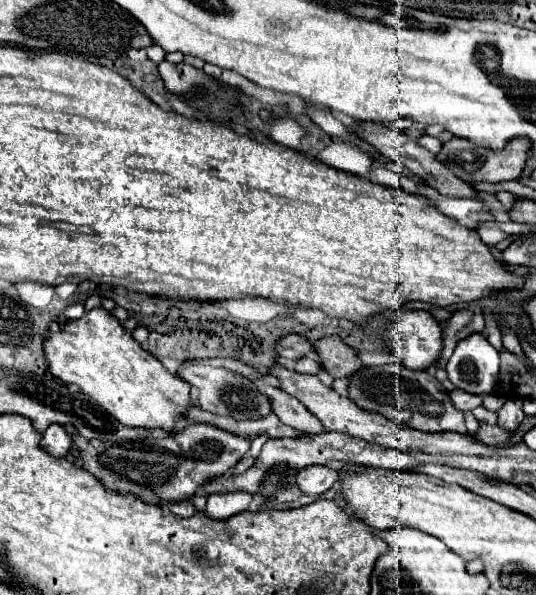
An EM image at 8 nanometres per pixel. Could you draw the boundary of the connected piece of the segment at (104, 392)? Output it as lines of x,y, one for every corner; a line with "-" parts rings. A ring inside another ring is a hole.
103,307
91,309
79,321
67,321
57,333
49,333
45,355
49,369
57,379
77,385
125,427
161,429
171,433
177,429
179,417
191,407
191,385
181,377
171,375
159,359
145,351

